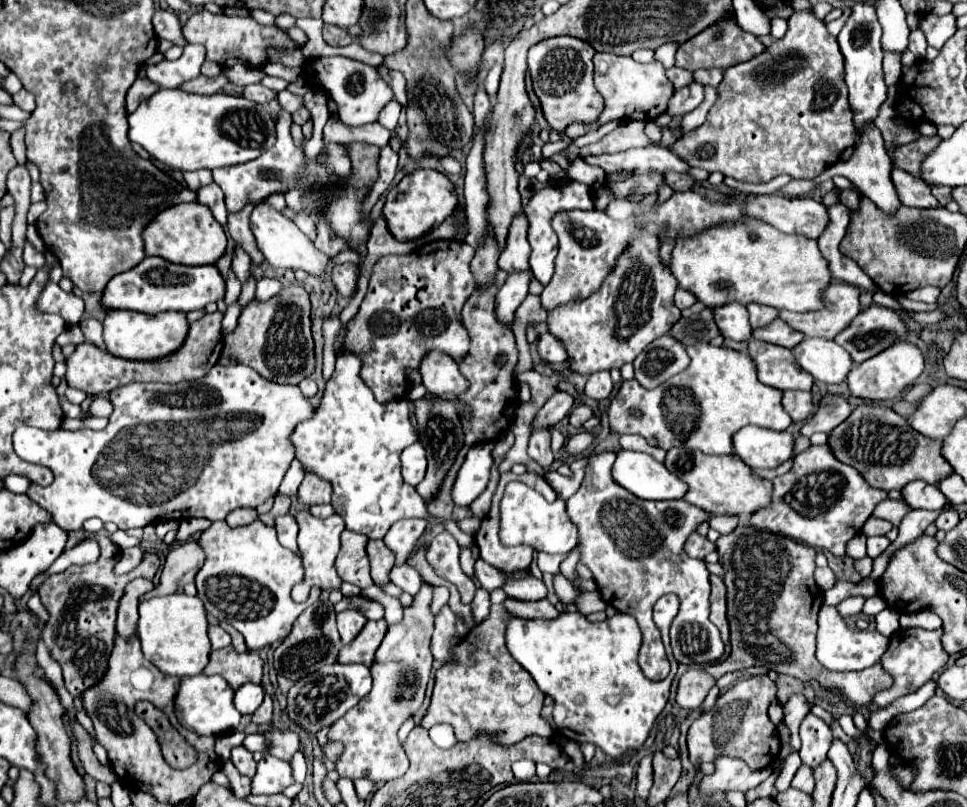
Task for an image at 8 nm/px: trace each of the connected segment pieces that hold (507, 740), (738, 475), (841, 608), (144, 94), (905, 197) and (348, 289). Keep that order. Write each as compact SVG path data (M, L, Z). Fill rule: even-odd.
M494 604L490 616L456 646L456 662L436 672L432 704L422 720L424 728L446 722L454 728L458 740L470 740L484 730L496 734L500 744L514 744L532 734L546 738L554 734L550 724L540 716L544 694L538 690L534 678L508 654L504 642L508 618L506 606Z
M684 446L672 448L666 454L664 466L672 470L682 482L688 484L688 494L684 494L684 500L708 510L712 514L738 514L738 516L750 516L752 512L764 508L770 504L772 494L772 482L758 478L750 466L746 466L736 454L704 454L702 450L688 450Z
M856 596L856 598L848 598L848 600L840 602L836 608L838 608L838 612L840 612L842 618L848 618L848 616L858 614L862 610L862 604L864 604L864 598Z
M136 78L136 82L132 84L132 88L128 90L128 96L126 96L126 110L132 112L136 110L136 106L148 98L150 94L154 94L160 86L156 86L154 82L150 82L148 78Z
M894 168L892 170L892 182L898 190L900 202L908 208L940 208L940 202L932 196L930 188L914 178L912 174Z
M338 264L332 270L332 282L336 284L336 290L344 296L350 298L356 288L358 288L358 278L360 278L360 268L356 264Z

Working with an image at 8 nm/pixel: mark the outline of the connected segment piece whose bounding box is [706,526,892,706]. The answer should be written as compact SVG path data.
M752 526L734 528L730 534L720 536L716 546L720 564L726 570L724 584L728 588L732 654L724 662L706 666L708 674L720 678L726 672L744 670L748 666L766 666L802 682L816 680L826 690L840 690L844 698L856 706L870 704L878 690L892 684L892 678L882 670L880 662L858 672L830 672L816 660L816 618L822 606L822 592L812 576L816 568L816 550L812 546Z

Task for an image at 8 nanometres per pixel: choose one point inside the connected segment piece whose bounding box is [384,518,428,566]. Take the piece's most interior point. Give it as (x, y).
(402, 538)

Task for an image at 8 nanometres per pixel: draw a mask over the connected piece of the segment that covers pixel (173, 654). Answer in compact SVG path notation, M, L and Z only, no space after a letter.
M176 592L172 596L150 598L140 604L138 638L142 642L142 652L146 660L158 666L170 676L194 676L200 674L208 664L210 640L208 640L208 620L200 598Z

